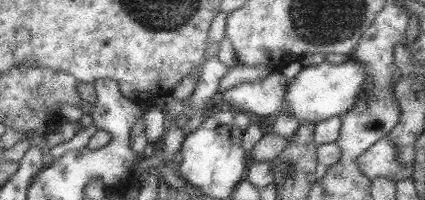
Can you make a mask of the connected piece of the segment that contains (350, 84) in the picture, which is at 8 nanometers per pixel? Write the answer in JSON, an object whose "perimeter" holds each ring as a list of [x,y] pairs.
{"perimeter":[[[347,58],[340,64],[324,62],[317,66],[302,68],[287,87],[287,114],[296,116],[302,122],[321,122],[348,113],[359,101],[365,90],[369,75],[363,63]]]}

